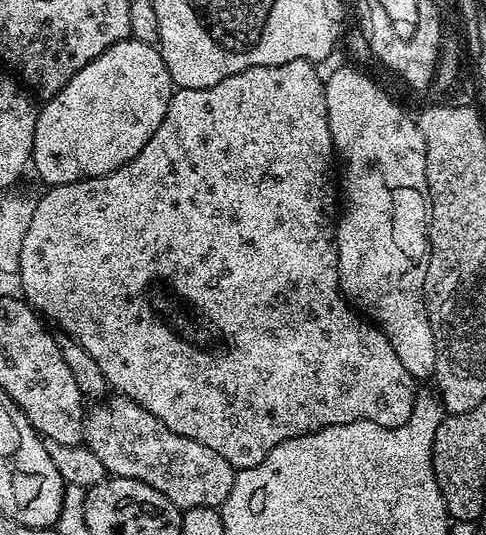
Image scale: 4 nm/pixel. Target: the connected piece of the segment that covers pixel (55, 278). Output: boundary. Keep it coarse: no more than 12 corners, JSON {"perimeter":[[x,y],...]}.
{"perimeter":[[325,79],[177,89],[22,297],[237,470],[401,426]]}

